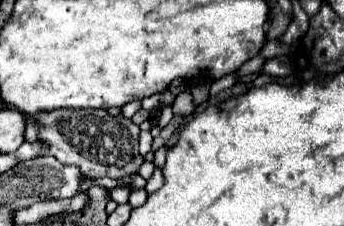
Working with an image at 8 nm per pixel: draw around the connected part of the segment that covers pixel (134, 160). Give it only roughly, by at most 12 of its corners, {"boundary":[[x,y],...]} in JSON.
{"boundary":[[104,109],[24,115],[42,155],[88,177],[142,165],[136,129]]}

